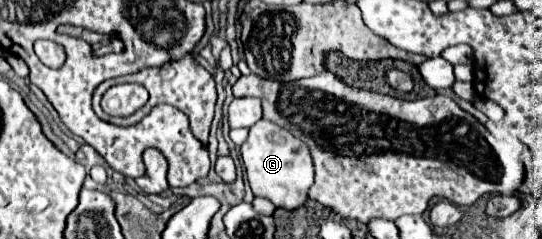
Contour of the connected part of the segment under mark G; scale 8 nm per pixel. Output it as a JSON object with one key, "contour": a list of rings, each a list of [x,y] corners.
{"contour":[[[261,118],[249,128],[247,140],[241,144],[241,158],[247,170],[247,178],[255,196],[271,200],[277,208],[295,210],[307,200],[307,190],[313,184],[313,158],[301,140],[289,134],[289,130]]]}

